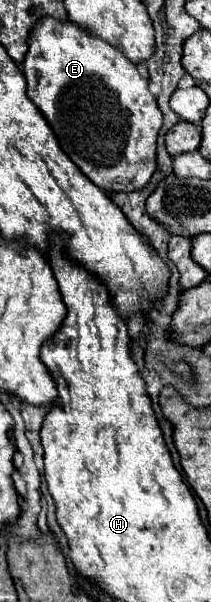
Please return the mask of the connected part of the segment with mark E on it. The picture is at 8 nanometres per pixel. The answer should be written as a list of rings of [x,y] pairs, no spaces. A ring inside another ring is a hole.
[[[47,16],[41,18],[29,34],[23,74],[27,78],[27,96],[53,128],[63,152],[95,186],[107,192],[133,192],[149,182],[157,168],[155,142],[163,116],[155,96],[149,92],[149,82],[139,74],[137,66],[119,52],[119,48],[107,44],[83,26],[75,26],[71,20],[61,22]]]

